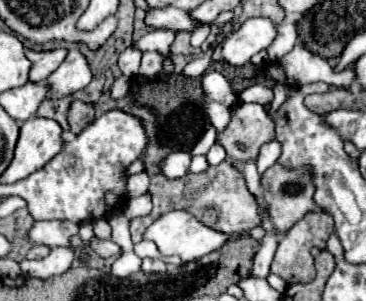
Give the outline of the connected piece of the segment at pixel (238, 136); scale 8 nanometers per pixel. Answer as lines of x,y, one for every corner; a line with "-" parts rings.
242,104
232,108
232,122
226,132
218,134
218,144
226,148
228,160
234,166
242,166
248,158
256,158
264,138
274,132
270,118
260,104

